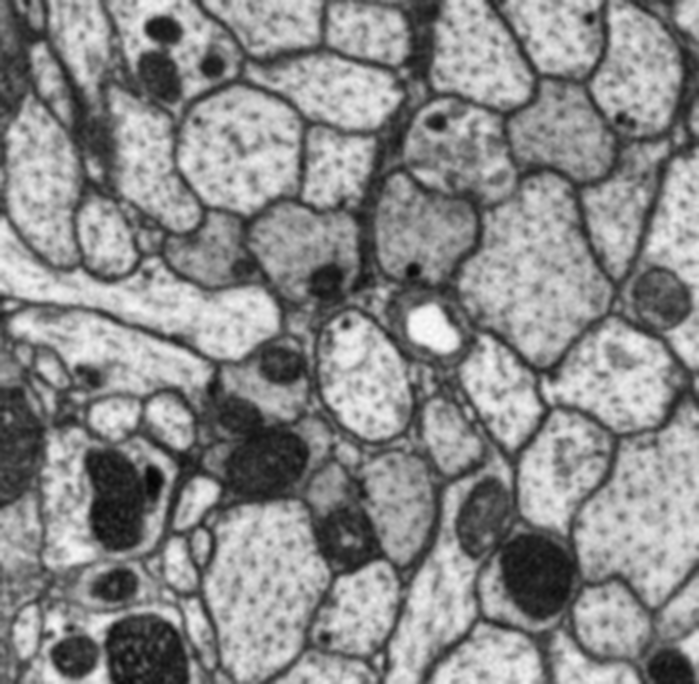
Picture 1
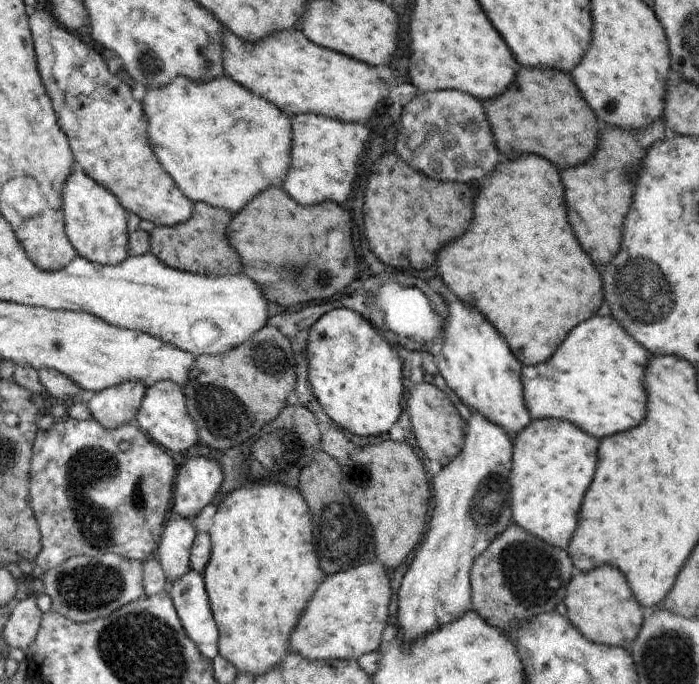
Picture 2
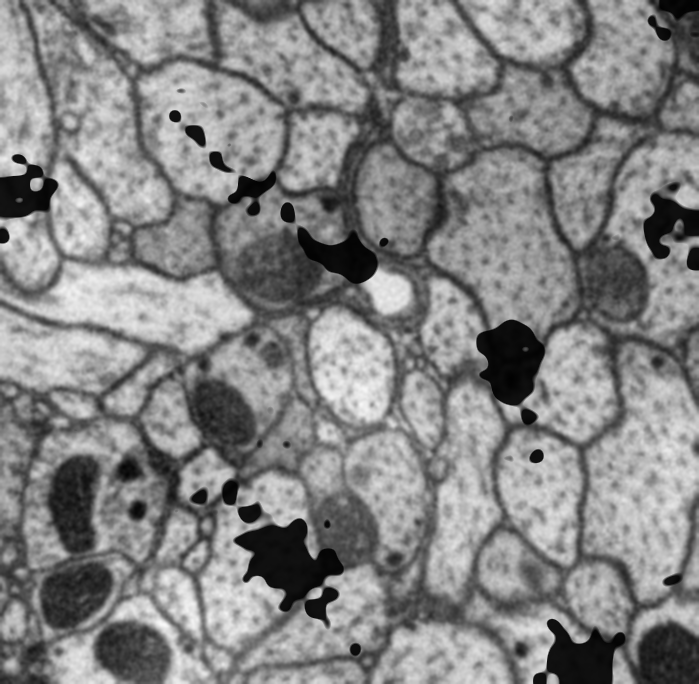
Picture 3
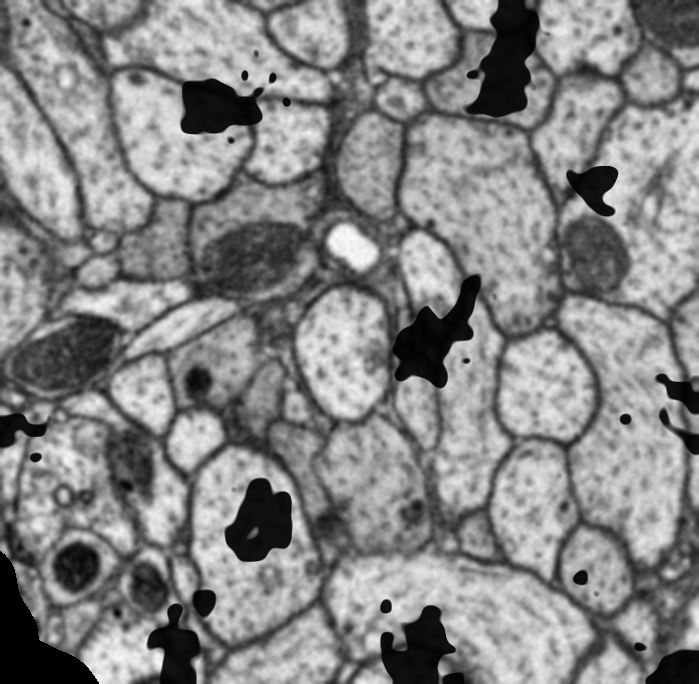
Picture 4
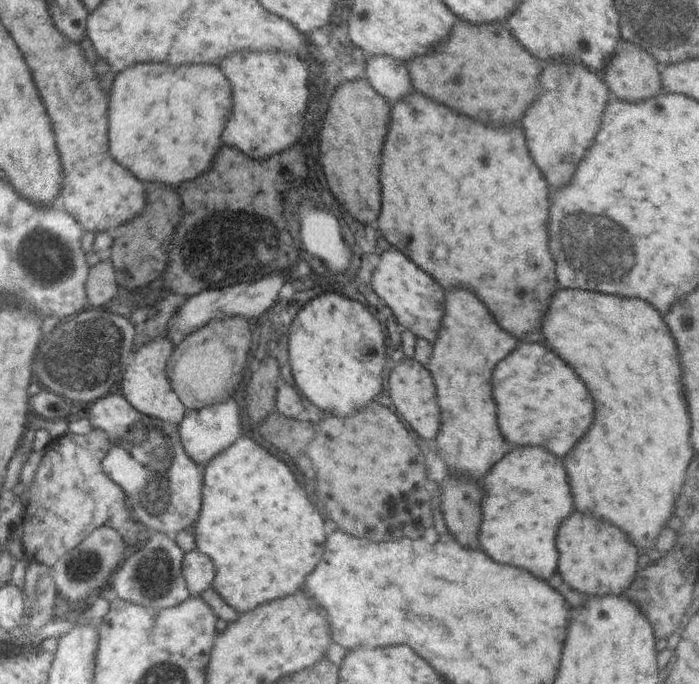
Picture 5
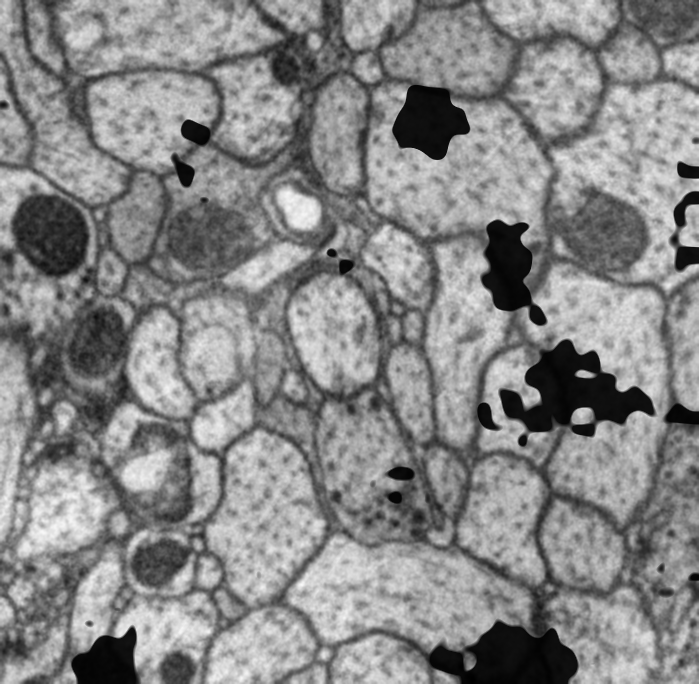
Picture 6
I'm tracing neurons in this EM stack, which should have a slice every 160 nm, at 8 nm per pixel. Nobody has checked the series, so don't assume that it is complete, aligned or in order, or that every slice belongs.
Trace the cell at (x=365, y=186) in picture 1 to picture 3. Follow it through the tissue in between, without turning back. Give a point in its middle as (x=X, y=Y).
(x=319, y=141)

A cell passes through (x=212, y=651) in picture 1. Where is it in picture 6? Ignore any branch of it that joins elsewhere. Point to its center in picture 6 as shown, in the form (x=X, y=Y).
(x=160, y=566)

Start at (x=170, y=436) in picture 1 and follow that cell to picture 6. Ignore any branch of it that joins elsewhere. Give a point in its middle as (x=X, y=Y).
(x=153, y=372)

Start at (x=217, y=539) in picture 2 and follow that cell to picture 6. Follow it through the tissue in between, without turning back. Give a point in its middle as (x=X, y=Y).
(x=271, y=525)

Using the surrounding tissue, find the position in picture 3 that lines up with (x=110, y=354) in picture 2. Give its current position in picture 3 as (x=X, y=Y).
(x=110, y=362)

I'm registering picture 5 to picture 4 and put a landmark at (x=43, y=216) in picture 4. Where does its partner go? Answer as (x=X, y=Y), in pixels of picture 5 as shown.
(x=44, y=217)

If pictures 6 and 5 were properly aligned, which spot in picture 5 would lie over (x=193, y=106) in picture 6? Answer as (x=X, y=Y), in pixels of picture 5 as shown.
(x=190, y=94)

